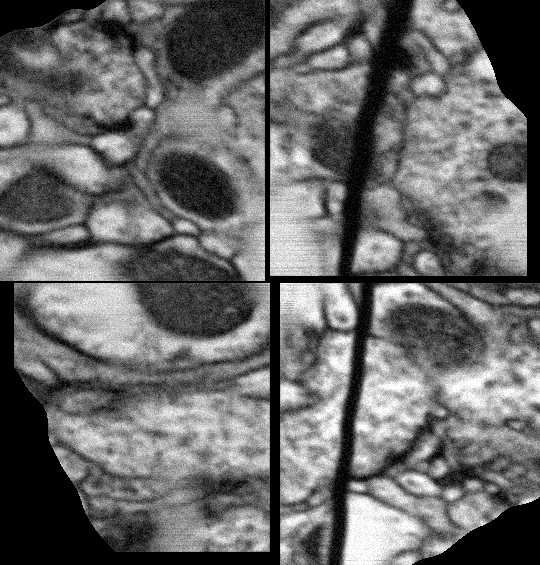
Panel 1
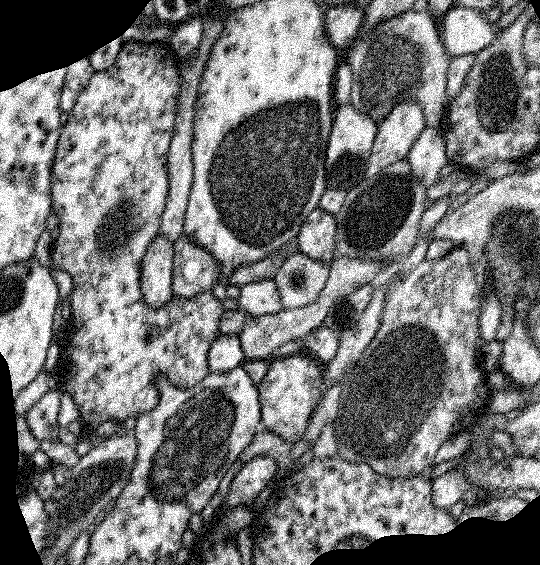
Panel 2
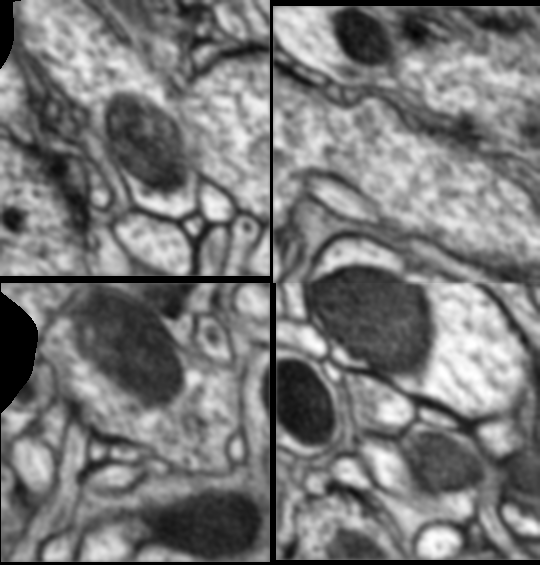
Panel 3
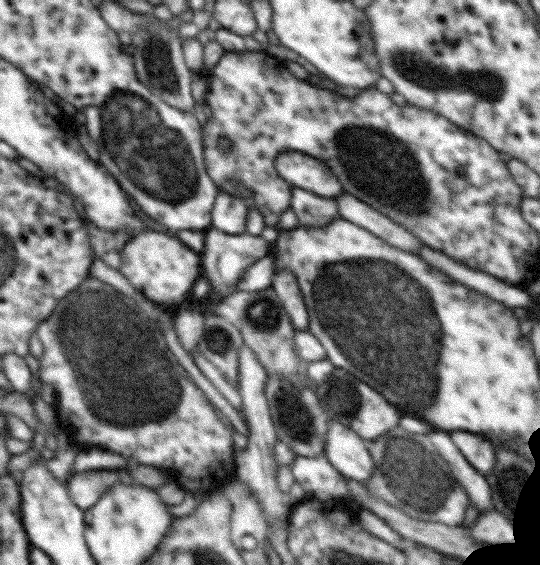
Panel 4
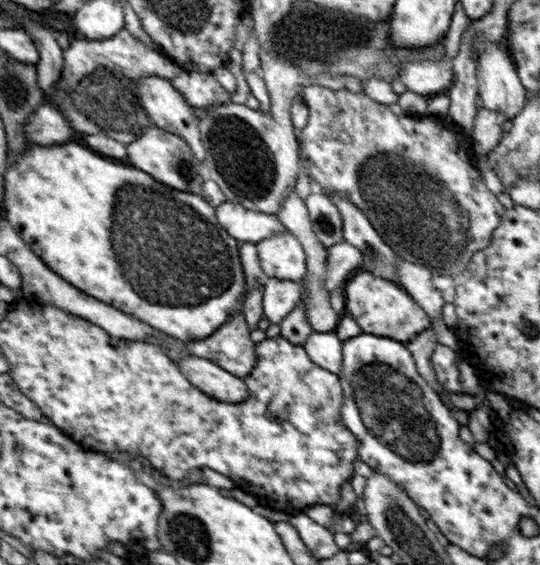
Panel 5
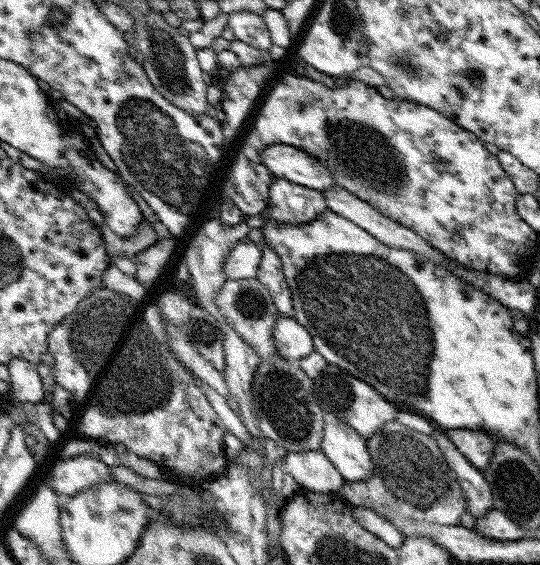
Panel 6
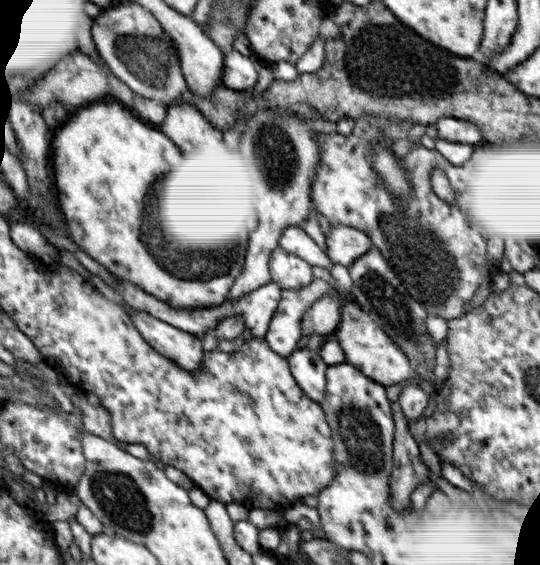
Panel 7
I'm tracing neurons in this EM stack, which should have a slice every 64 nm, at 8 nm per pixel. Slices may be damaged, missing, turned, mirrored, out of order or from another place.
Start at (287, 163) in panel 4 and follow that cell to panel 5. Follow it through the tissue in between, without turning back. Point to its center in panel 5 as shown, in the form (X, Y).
(201, 372)

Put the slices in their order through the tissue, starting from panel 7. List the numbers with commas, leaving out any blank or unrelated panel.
7, 1, 3, 5, 2, 6, 4

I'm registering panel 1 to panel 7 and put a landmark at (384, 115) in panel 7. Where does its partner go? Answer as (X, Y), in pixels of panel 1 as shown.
(248, 82)

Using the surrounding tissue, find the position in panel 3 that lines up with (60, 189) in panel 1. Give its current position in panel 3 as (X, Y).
(422, 460)

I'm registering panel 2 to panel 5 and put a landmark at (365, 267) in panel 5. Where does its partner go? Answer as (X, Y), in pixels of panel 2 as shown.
(318, 366)

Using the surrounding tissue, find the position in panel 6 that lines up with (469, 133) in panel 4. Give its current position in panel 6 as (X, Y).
(458, 127)

